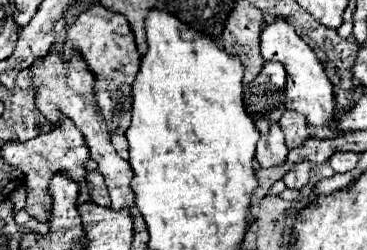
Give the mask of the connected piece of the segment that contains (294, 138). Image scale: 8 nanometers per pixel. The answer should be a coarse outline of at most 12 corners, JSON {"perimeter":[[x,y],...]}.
{"perimeter":[[286,110],[280,128],[292,150],[308,138],[306,116]]}

